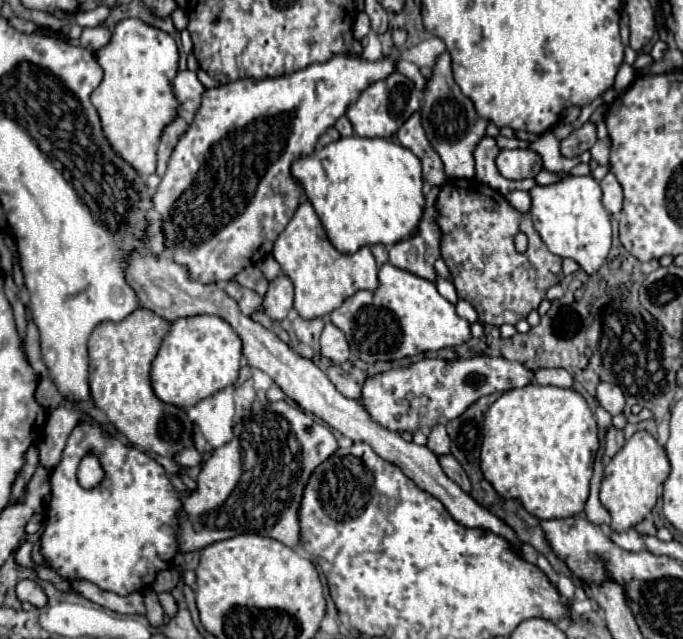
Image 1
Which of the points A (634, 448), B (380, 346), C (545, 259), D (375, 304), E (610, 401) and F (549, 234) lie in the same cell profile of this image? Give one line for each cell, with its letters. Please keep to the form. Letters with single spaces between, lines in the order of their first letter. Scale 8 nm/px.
A
B D
C
E
F

